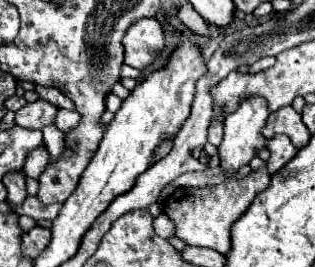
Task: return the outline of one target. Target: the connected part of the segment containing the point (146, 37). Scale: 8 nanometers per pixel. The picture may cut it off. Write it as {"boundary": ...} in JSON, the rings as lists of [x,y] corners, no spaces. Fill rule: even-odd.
{"boundary":[[[144,18],[132,24],[124,36],[124,50],[126,50],[126,64],[144,70],[148,68],[164,50],[164,32],[156,18]]]}

